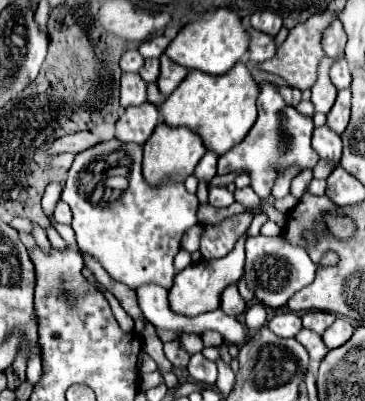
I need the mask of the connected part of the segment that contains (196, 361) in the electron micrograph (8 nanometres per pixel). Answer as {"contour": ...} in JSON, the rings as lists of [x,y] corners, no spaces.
{"contour":[[[195,353],[189,361],[189,367],[187,367],[189,375],[197,381],[197,383],[203,383],[203,385],[215,385],[217,381],[217,367],[213,361],[205,359],[201,353]]]}

